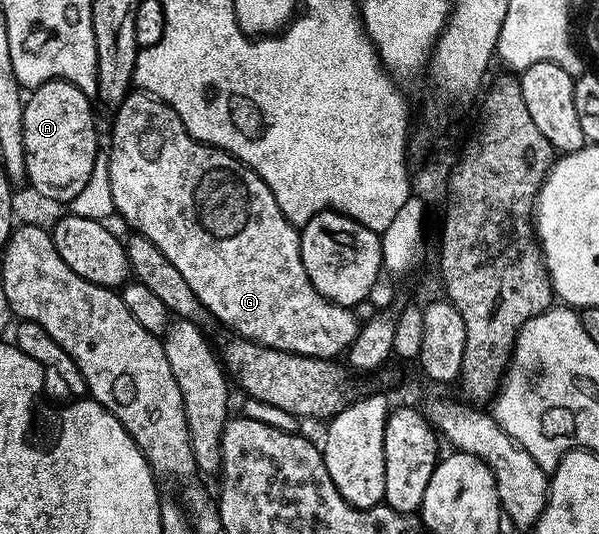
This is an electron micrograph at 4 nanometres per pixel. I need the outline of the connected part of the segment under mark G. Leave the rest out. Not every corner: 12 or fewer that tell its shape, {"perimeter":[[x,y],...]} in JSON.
{"perimeter":[[131,90],[114,210],[211,316],[324,359],[359,319],[272,189]]}

